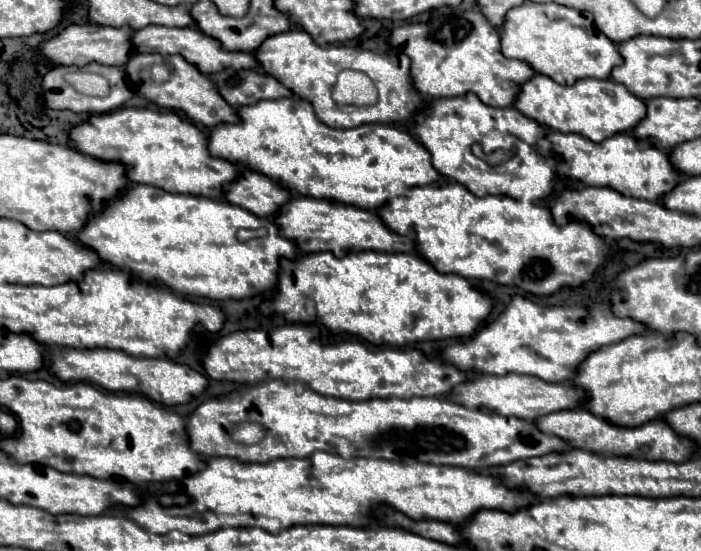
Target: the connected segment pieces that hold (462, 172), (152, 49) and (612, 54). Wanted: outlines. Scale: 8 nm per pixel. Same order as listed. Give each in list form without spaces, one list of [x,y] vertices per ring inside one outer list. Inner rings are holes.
[[[468,93],[466,97],[430,101],[426,111],[414,115],[414,121],[416,125],[412,127],[412,133],[430,151],[434,169],[444,177],[466,185],[474,195],[508,195],[514,199],[548,201],[558,187],[578,187],[578,181],[564,181],[558,175],[556,167],[562,163],[560,155],[552,149],[540,147],[540,139],[548,133],[546,127],[514,107],[488,107],[474,93]],[[476,143],[480,143],[486,155],[504,149],[512,151],[512,157],[504,163],[490,165],[472,153],[472,145]]]
[[[148,25],[140,31],[134,33],[132,37],[134,47],[140,53],[160,53],[160,55],[172,55],[172,53],[180,53],[188,63],[196,65],[202,73],[210,75],[210,73],[218,73],[226,67],[234,67],[234,69],[258,69],[258,61],[254,53],[248,51],[226,51],[222,47],[222,43],[218,39],[212,39],[208,35],[204,35],[200,29],[194,27],[164,27],[164,25]]]
[[[526,1],[508,11],[500,35],[506,57],[530,63],[536,73],[548,75],[560,85],[572,85],[582,77],[608,79],[612,69],[622,65],[618,45],[602,35],[592,19],[566,5]]]

